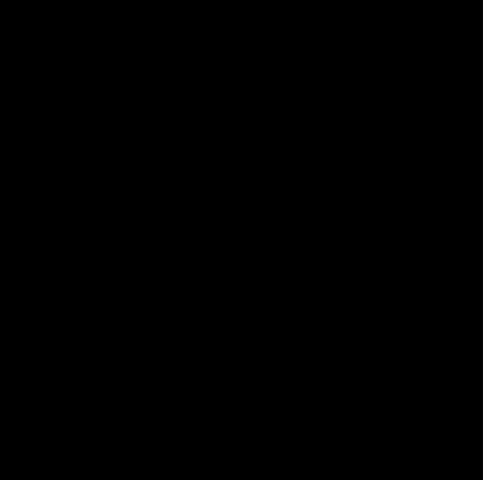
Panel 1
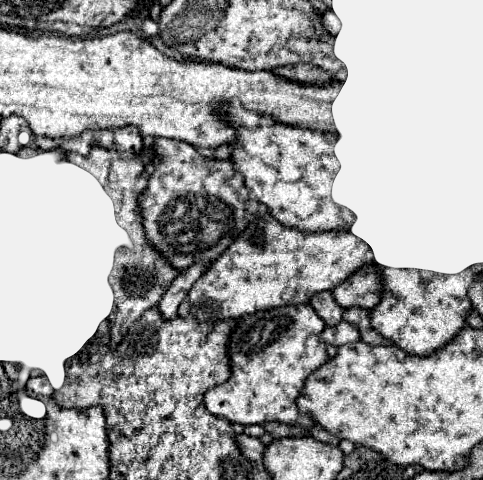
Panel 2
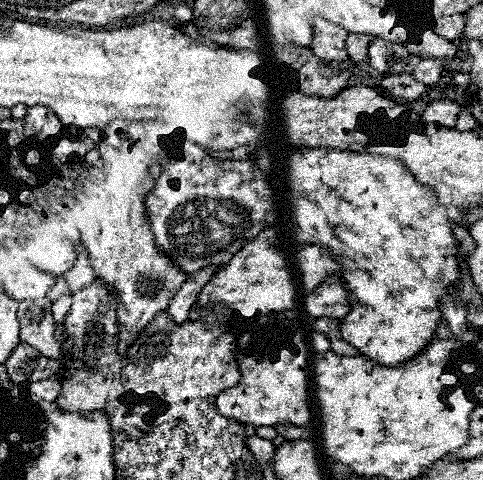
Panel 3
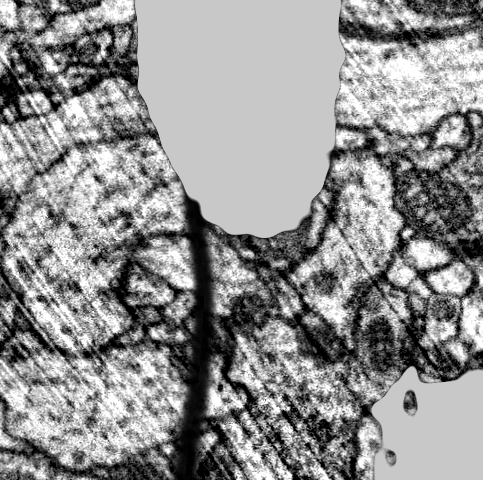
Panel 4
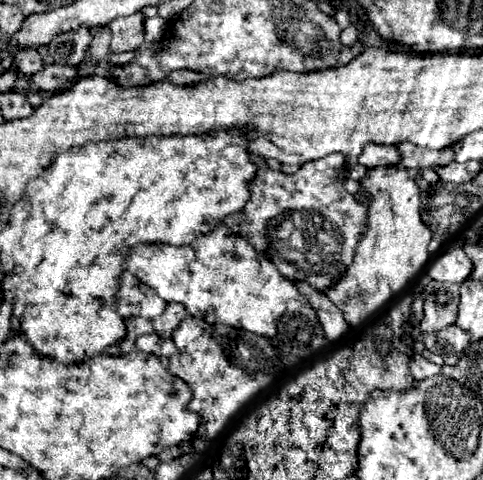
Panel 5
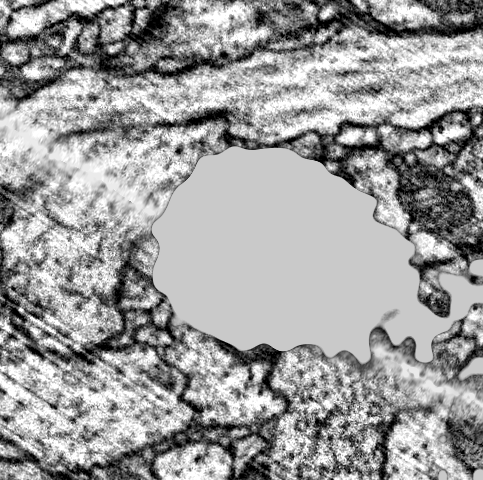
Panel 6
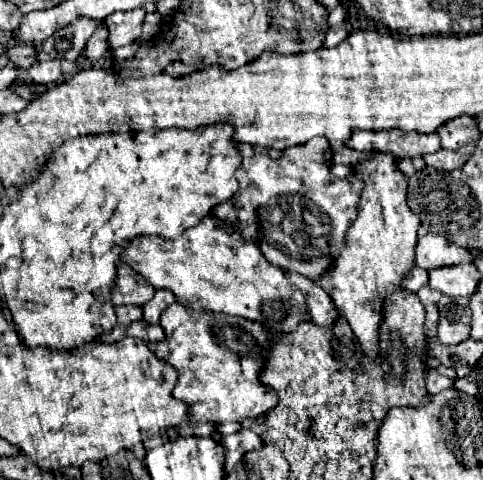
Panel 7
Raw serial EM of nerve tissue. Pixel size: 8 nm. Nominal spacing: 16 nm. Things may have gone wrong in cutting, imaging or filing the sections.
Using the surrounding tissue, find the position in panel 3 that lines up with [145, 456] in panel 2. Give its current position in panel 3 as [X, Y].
[154, 459]

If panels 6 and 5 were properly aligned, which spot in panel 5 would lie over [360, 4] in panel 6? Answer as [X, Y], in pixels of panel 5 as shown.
[383, 24]

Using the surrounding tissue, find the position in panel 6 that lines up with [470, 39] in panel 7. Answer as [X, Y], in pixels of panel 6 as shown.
[461, 34]

